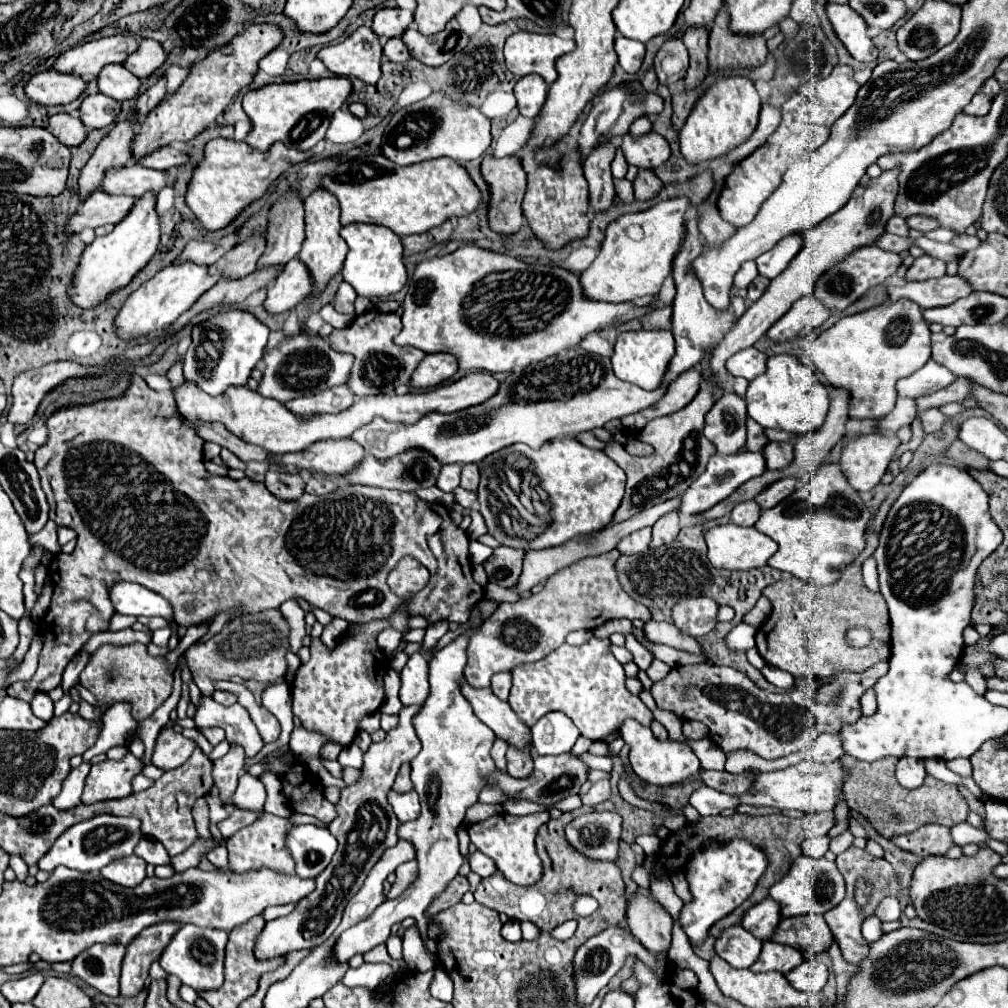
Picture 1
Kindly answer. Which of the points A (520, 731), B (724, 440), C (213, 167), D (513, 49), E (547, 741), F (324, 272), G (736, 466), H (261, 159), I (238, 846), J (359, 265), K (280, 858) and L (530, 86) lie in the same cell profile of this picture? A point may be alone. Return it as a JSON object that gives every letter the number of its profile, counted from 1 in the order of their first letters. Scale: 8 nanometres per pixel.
{"A":1,"B":2,"C":3,"D":4,"E":5,"F":6,"G":7,"H":3,"I":8,"J":9,"K":8,"L":10}

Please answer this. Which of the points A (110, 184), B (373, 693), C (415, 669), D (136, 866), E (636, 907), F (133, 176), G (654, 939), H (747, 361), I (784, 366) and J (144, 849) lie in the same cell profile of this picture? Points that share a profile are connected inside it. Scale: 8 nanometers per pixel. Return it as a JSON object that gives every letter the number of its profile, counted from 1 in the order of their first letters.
{"A":1,"B":2,"C":3,"D":4,"E":5,"F":1,"G":5,"H":6,"I":7,"J":8}

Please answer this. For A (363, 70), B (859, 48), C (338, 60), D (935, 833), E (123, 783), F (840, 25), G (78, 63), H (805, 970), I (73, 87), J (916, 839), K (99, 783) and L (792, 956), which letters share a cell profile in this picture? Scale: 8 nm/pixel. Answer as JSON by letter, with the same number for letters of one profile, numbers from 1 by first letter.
{"A":1,"B":2,"C":1,"D":3,"E":4,"F":2,"G":5,"H":6,"I":7,"J":3,"K":4,"L":8}

